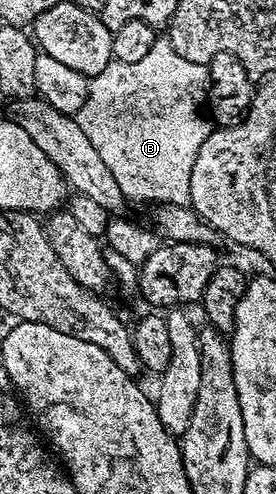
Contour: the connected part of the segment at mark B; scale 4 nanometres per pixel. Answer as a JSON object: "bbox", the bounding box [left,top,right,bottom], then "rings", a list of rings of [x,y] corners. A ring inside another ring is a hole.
{"bbox":[78,35,213,205],"rings":[[[161,35],[156,38],[153,49],[149,51],[149,54],[145,55],[140,62],[135,64],[121,64],[119,61],[112,60],[99,76],[90,80],[86,103],[81,107],[81,111],[78,114],[82,119],[80,120],[80,127],[90,138],[100,144],[98,148],[101,157],[103,157],[103,162],[107,164],[107,167],[109,167],[111,173],[115,176],[117,183],[119,183],[119,187],[128,195],[130,200],[135,199],[141,201],[140,203],[169,203],[173,205],[182,205],[185,199],[189,197],[190,175],[191,171],[193,171],[193,165],[195,165],[203,141],[207,139],[213,130],[212,122],[204,115],[204,112],[203,115],[199,112],[202,108],[204,110],[204,102],[207,100],[207,86],[210,82],[210,70],[205,67],[200,67],[201,66],[197,63],[185,61],[185,59],[179,57],[174,49],[172,49],[168,36]],[[191,72],[199,73],[197,85],[195,87],[195,97],[197,99],[195,101],[191,101]]]}

